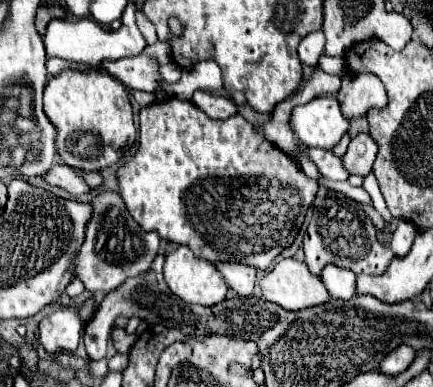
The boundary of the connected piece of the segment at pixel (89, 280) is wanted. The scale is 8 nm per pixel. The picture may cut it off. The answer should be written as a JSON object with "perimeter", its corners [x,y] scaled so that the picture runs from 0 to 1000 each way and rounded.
{"perimeter":[[[259,491],[236,496],[231,506],[217,512],[212,532],[217,532],[217,558],[203,574],[199,620],[194,620],[180,661],[176,661],[176,718],[185,718],[194,729],[194,739],[199,739],[199,749],[212,755],[212,760],[222,760],[222,755],[259,755],[291,718],[319,713],[319,708],[328,708],[328,703],[337,703],[346,693],[351,672],[365,656],[365,605],[360,599],[337,599],[314,579],[314,568],[291,543],[286,517],[282,517],[282,506],[273,496],[259,496]]]}

